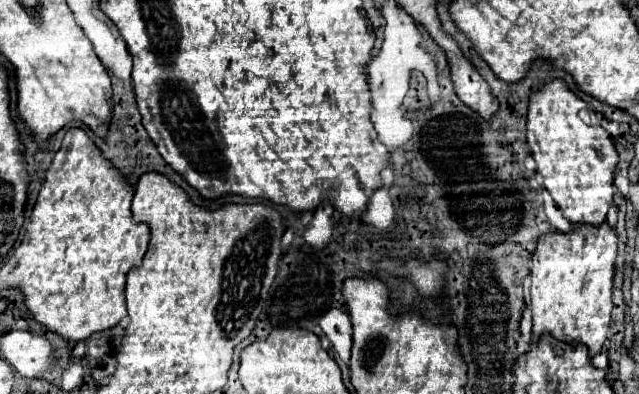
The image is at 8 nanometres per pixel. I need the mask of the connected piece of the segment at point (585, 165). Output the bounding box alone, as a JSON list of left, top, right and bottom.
[528,80,618,226]

